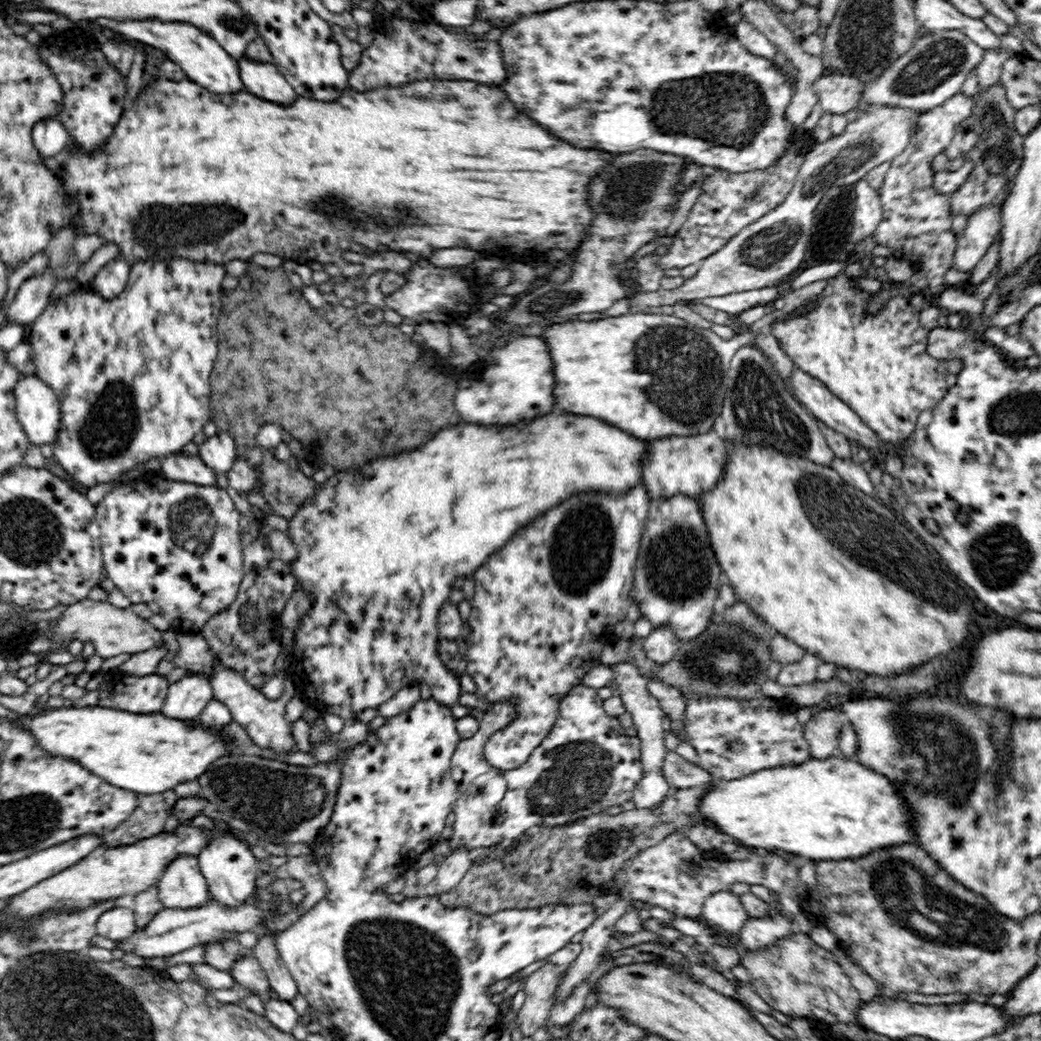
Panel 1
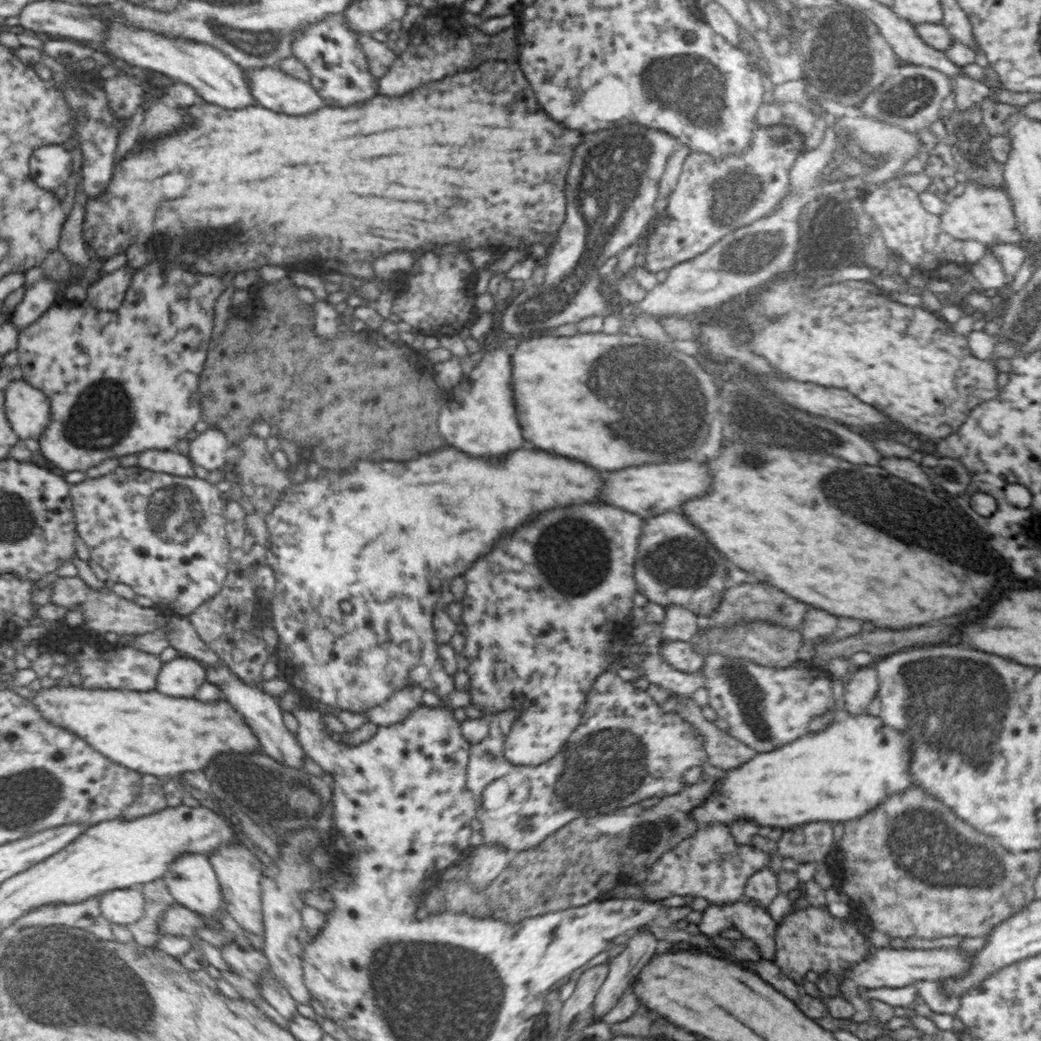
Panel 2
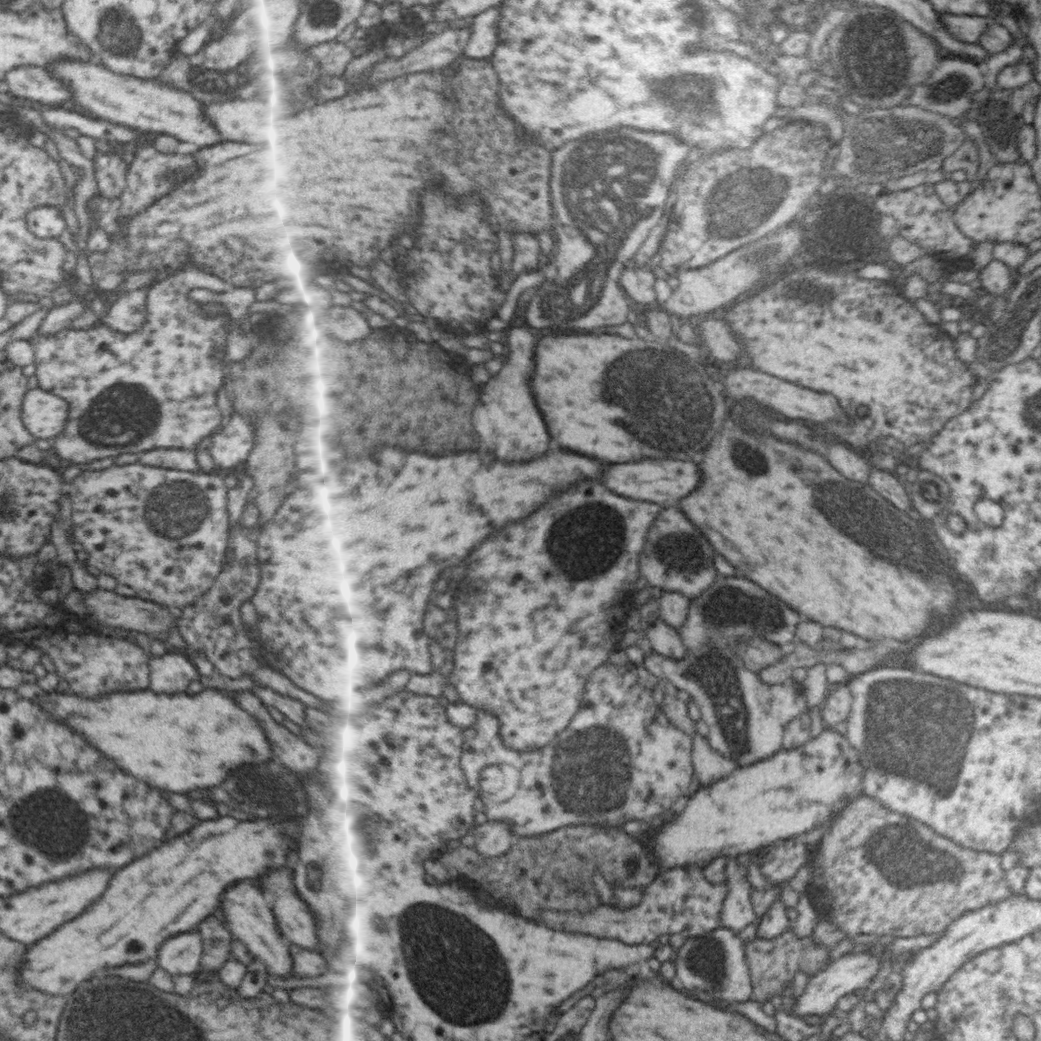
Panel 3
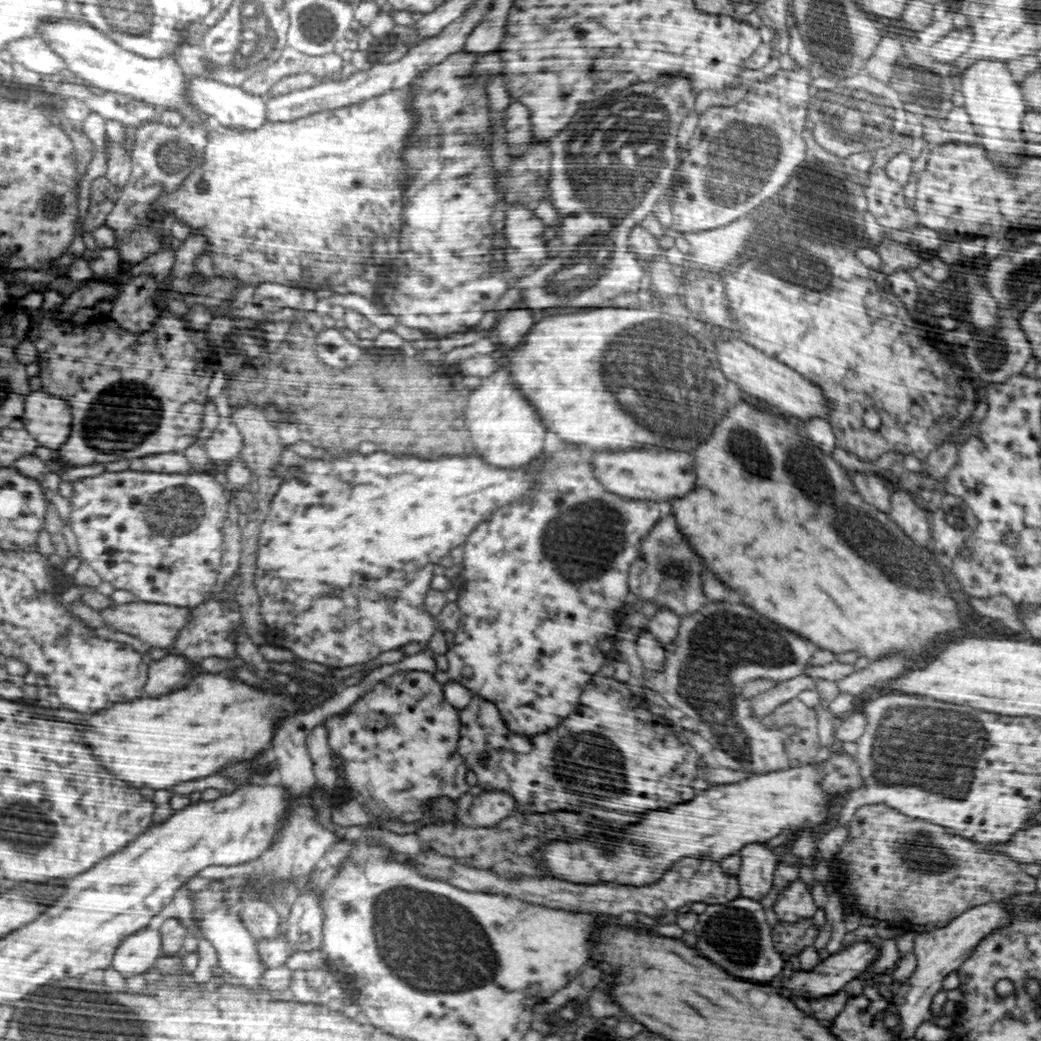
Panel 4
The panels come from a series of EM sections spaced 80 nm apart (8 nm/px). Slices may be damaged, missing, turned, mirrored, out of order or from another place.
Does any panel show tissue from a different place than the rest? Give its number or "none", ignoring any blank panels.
none

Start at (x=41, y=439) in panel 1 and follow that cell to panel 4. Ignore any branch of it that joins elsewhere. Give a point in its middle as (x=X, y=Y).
(x=47, y=417)

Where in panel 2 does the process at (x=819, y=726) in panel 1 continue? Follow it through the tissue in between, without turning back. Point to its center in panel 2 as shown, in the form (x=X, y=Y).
(x=863, y=688)

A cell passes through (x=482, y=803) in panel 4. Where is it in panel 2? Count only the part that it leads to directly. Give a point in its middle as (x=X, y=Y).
(x=489, y=863)

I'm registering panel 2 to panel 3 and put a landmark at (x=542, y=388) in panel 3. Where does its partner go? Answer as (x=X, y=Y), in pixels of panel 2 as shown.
(x=510, y=385)

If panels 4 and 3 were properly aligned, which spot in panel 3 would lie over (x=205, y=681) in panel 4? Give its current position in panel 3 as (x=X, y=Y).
(x=208, y=688)

